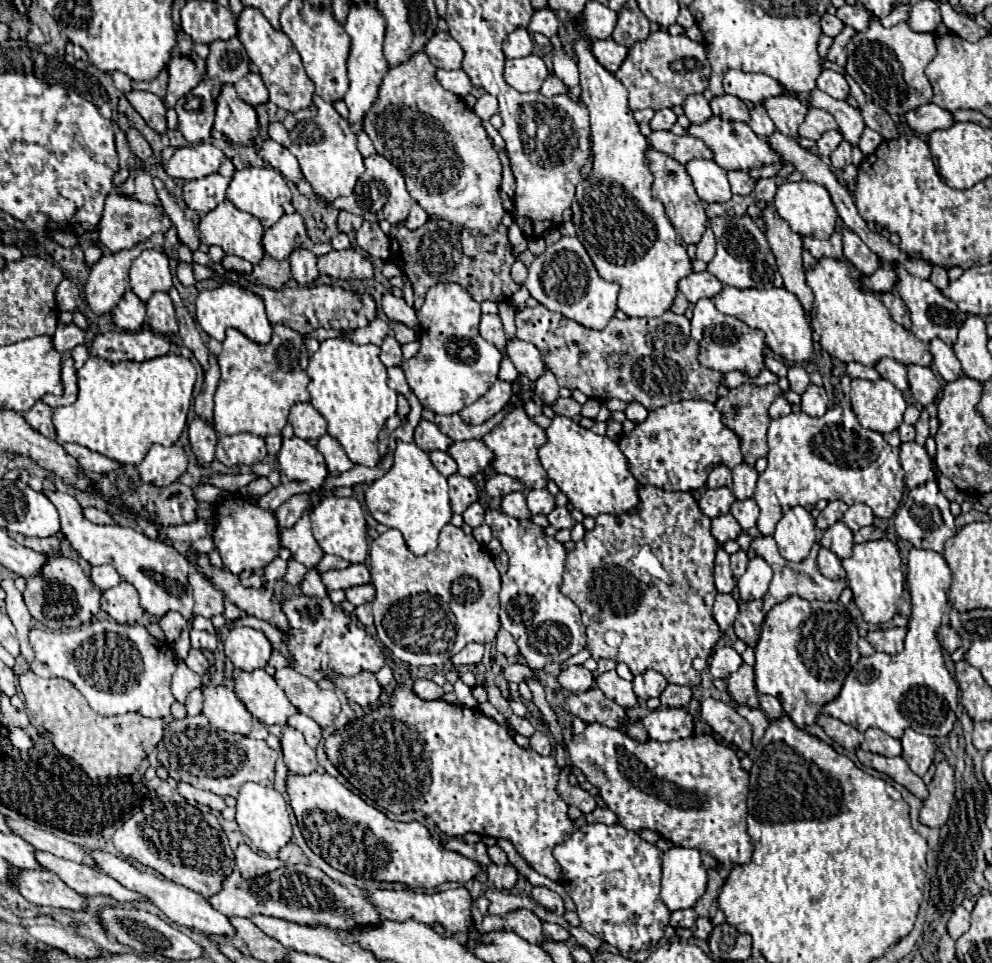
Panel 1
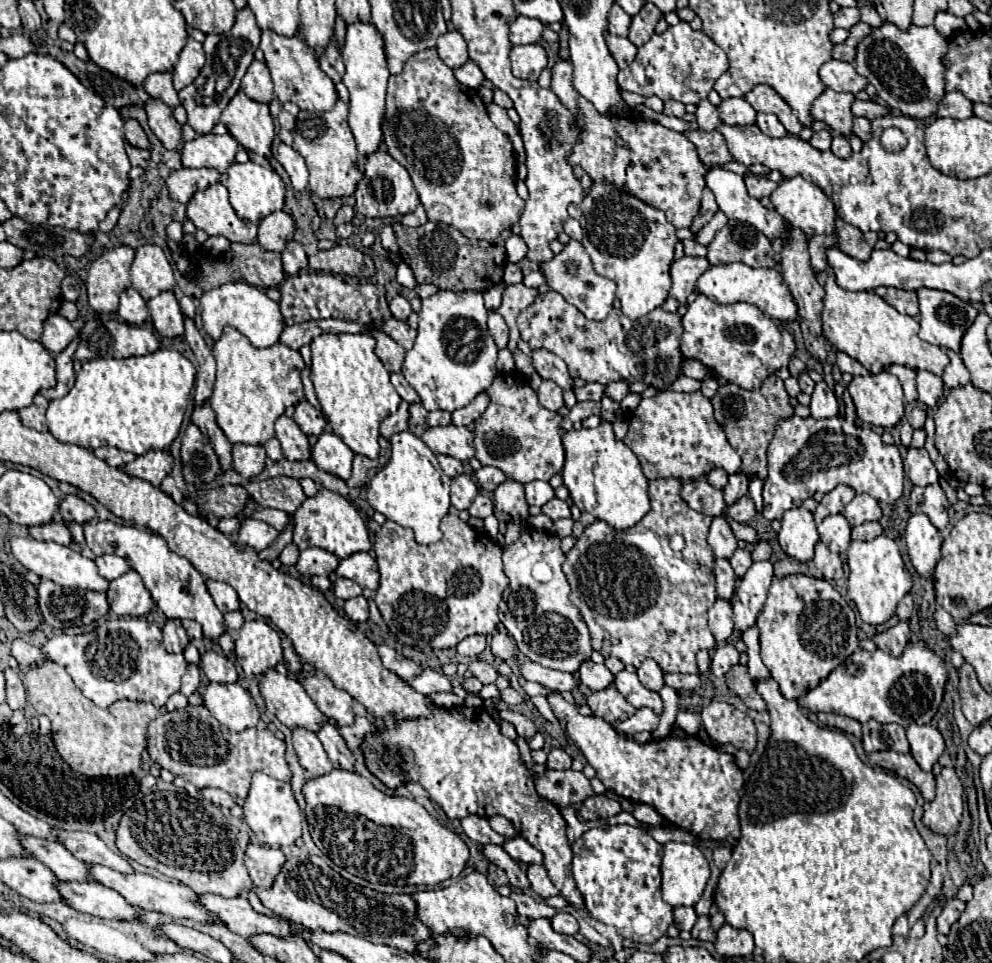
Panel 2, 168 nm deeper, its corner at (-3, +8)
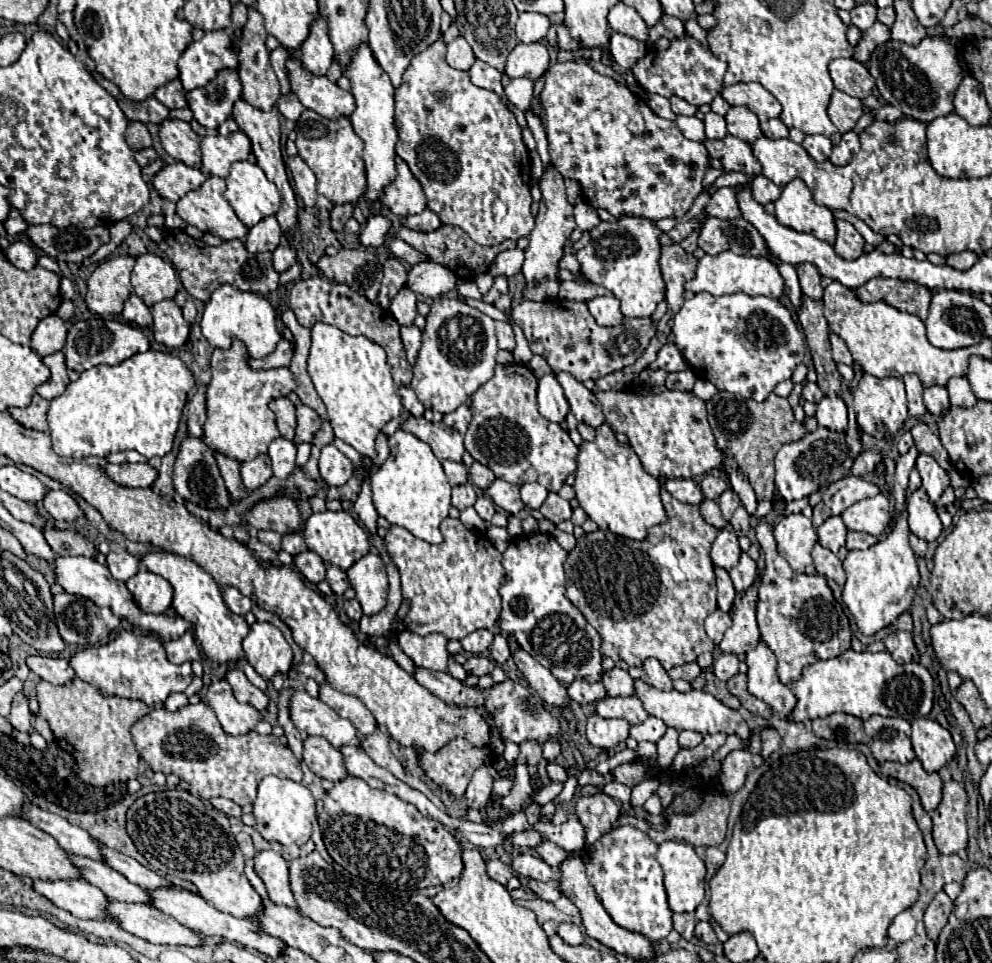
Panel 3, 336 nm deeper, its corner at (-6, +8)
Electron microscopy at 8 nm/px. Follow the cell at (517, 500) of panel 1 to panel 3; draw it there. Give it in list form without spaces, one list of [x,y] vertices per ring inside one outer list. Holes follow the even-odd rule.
[[[494,480],[494,482],[490,484],[490,488],[486,490],[486,494],[494,500],[496,506],[500,506],[502,510],[506,510],[506,512],[512,514],[512,516],[518,514],[518,512],[524,508],[524,504],[522,504],[522,500],[520,500],[520,490],[518,490],[518,486],[510,484],[510,482]]]

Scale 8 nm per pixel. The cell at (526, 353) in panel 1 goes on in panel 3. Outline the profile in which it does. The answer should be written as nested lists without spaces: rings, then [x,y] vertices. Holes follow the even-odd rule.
[[[562,372],[556,376],[558,382],[564,388],[564,396],[570,402],[570,410],[576,416],[578,422],[584,422],[588,426],[592,426],[596,430],[596,424],[604,424],[604,412],[600,408],[600,402],[596,400],[596,396],[582,384],[576,382],[570,374]]]

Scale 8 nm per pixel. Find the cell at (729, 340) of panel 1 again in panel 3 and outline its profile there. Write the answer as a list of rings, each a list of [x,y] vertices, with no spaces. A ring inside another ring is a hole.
[[[698,292],[692,300],[686,300],[676,312],[672,334],[676,348],[698,378],[710,380],[718,390],[728,390],[740,394],[742,398],[754,398],[756,402],[764,402],[778,382],[788,380],[796,366],[804,360],[806,352],[804,336],[796,328],[792,314],[786,306],[782,306],[778,300],[772,300],[770,296],[748,296],[744,292],[728,296]]]

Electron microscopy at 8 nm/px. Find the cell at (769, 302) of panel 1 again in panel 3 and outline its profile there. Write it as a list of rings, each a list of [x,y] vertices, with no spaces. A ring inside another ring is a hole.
[[[720,252],[720,256],[702,256],[696,266],[696,274],[692,280],[684,284],[686,290],[690,292],[710,292],[714,296],[724,296],[724,294],[734,294],[734,292],[746,292],[750,296],[770,296],[770,298],[780,298],[784,290],[784,280],[776,268],[774,262],[768,258],[756,258],[756,256],[738,256],[734,252]]]

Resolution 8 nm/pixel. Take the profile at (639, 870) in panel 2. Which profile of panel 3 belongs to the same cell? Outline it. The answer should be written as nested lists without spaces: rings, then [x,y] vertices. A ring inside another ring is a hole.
[[[620,826],[604,834],[592,846],[586,846],[580,854],[586,864],[588,880],[612,920],[652,942],[664,940],[672,930],[672,912],[666,900],[664,872],[654,858],[656,850],[658,846],[648,838],[648,834],[632,826]]]

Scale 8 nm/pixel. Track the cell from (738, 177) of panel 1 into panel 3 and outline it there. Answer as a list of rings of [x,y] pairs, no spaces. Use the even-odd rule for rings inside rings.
[[[756,176],[750,184],[750,190],[752,190],[752,198],[762,206],[768,202],[776,202],[782,192],[782,188],[776,186],[772,180],[768,180],[766,176]]]

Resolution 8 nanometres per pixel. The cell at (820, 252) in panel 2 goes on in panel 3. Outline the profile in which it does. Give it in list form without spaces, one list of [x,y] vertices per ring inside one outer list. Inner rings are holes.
[[[800,264],[800,266],[796,266],[796,272],[798,272],[802,294],[812,300],[822,300],[822,286],[820,286],[818,268],[812,264]]]

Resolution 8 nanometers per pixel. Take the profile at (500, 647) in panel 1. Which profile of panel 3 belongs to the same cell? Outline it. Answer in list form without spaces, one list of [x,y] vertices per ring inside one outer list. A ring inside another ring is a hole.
[[[496,634],[494,636],[494,642],[490,644],[490,656],[496,660],[498,666],[502,666],[512,654],[510,654],[510,646],[508,646],[508,640],[502,636],[502,634]]]

